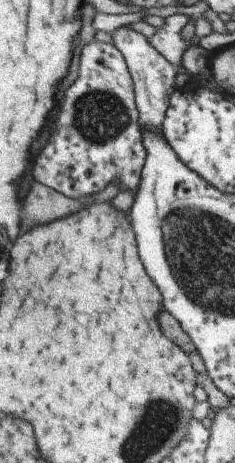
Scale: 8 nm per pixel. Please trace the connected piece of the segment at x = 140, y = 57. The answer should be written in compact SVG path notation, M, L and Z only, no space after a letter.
M120 26L112 34L112 43L123 54L129 73L134 81L135 101L138 109L138 120L143 133L149 128L162 133L162 123L169 107L170 99L177 90L177 68L171 64L151 43L145 35Z

